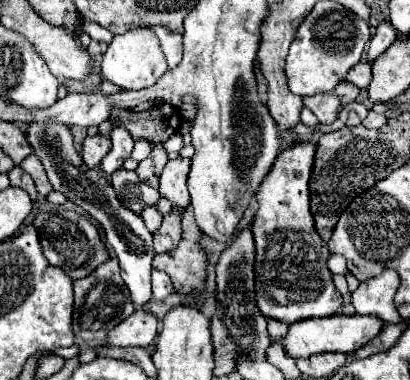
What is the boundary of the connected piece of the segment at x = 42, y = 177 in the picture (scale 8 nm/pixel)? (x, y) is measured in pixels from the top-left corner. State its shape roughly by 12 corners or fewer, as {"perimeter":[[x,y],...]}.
{"perimeter":[[35,154],[19,164],[35,180],[39,194],[53,190]]}

